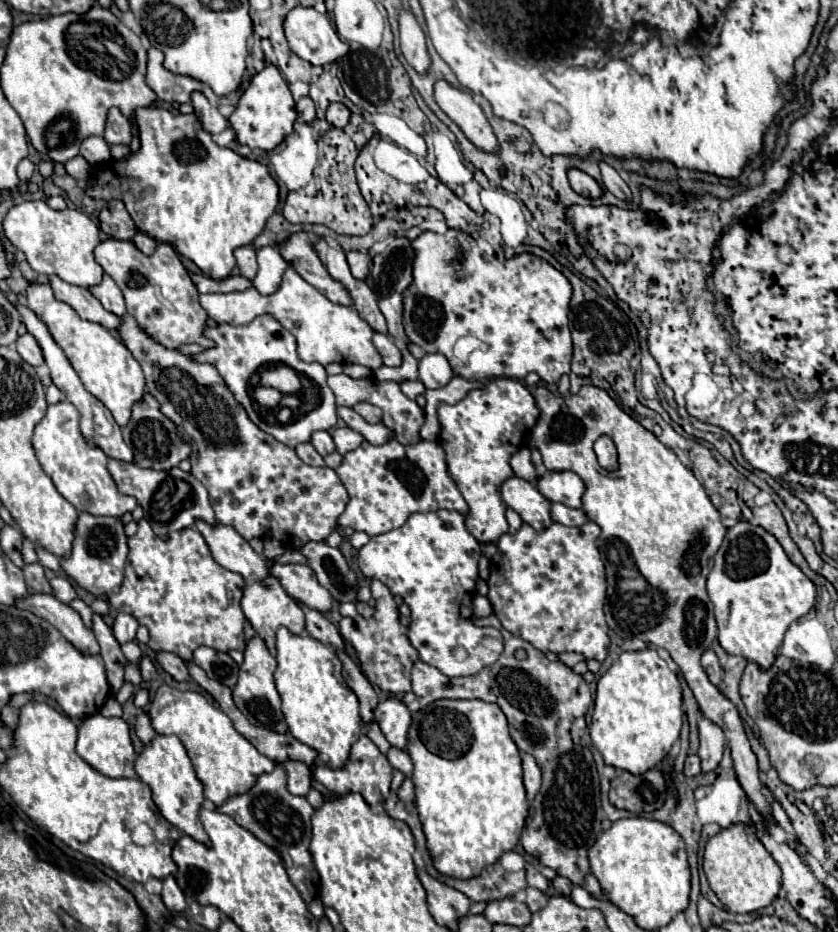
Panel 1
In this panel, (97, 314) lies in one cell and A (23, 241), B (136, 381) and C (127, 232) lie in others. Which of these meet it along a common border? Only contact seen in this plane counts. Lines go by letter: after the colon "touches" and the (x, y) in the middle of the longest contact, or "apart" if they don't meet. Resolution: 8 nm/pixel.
A: touches (67, 281)
B: touches (75, 310)
C: apart

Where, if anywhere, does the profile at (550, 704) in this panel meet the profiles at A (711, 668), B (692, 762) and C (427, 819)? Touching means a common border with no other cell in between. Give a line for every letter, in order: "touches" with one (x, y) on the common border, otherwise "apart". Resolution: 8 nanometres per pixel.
A: apart
B: apart
C: touches (483, 701)

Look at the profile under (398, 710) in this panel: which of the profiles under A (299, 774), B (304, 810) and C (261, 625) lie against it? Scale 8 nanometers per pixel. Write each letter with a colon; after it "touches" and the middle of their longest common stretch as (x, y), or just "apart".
A: apart
B: apart
C: apart

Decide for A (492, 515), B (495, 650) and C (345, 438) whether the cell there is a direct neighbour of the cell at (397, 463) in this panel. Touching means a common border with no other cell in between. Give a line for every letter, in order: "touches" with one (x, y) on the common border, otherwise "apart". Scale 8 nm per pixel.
A: touches (452, 479)
B: touches (418, 512)
C: touches (354, 448)

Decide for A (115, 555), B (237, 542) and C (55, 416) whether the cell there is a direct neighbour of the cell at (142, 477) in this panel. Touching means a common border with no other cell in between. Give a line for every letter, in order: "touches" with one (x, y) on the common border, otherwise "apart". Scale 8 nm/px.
A: apart
B: touches (204, 522)
C: touches (117, 486)

